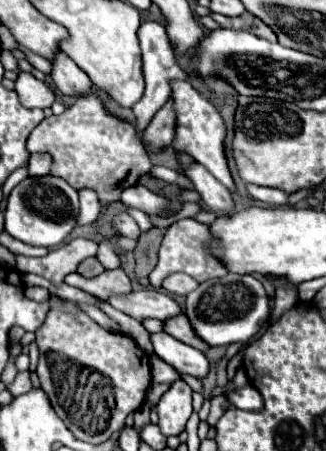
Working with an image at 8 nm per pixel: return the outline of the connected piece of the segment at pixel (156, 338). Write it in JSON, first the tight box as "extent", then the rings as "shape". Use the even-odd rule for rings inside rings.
{"extent":[151,331,209,377],"shape":[[[165,331],[151,333],[151,343],[155,353],[179,373],[187,373],[193,377],[205,377],[209,373],[209,361],[201,351],[181,343],[179,339],[173,339]]]}

